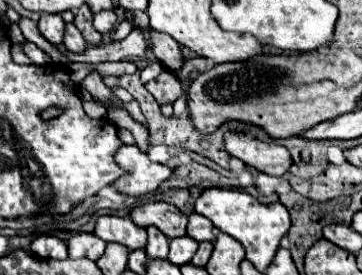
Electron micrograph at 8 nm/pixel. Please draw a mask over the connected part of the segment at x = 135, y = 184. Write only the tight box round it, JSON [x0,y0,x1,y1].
[112,145,172,195]

